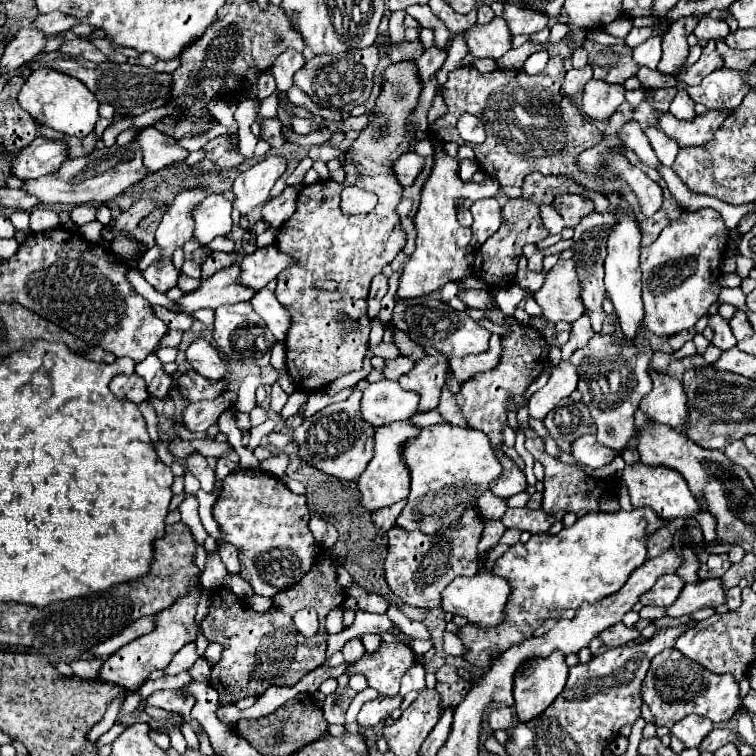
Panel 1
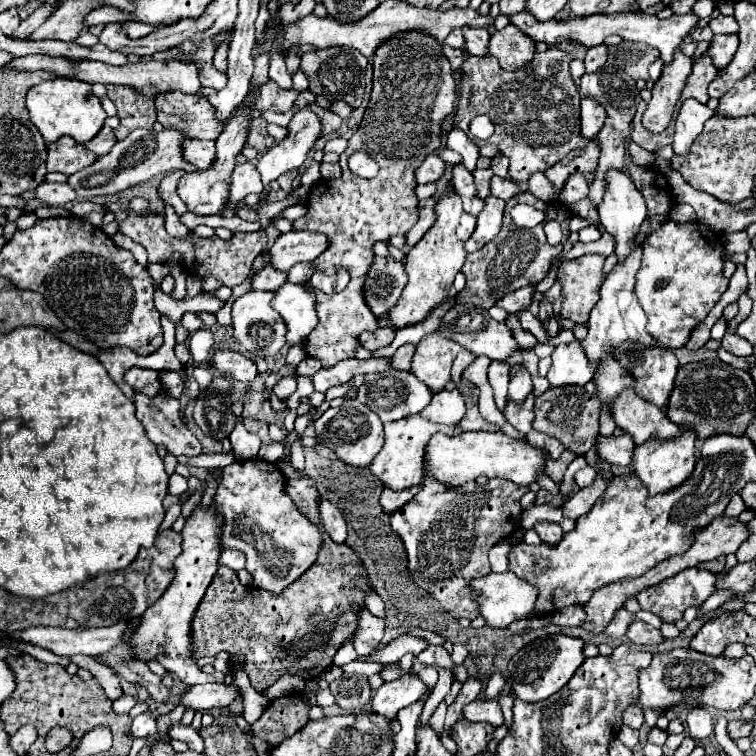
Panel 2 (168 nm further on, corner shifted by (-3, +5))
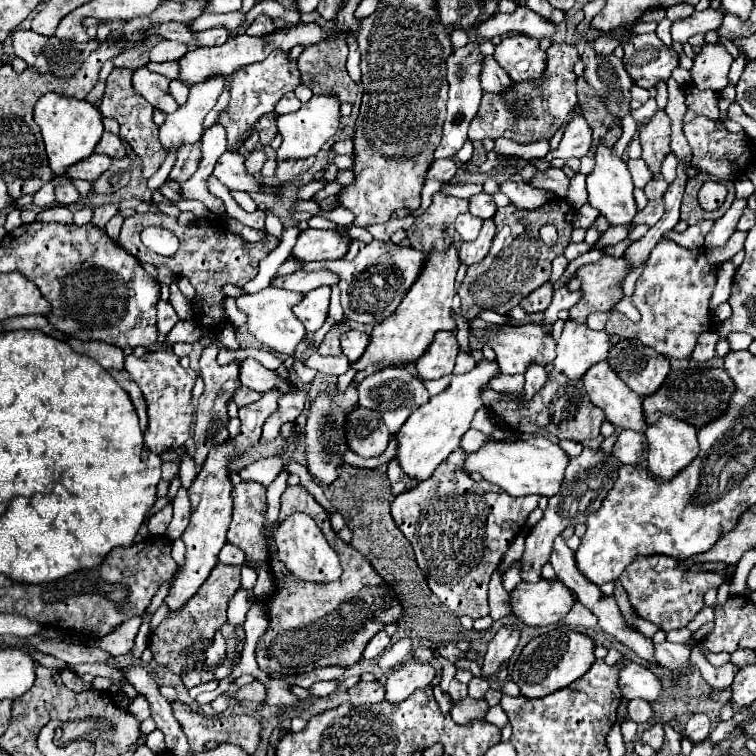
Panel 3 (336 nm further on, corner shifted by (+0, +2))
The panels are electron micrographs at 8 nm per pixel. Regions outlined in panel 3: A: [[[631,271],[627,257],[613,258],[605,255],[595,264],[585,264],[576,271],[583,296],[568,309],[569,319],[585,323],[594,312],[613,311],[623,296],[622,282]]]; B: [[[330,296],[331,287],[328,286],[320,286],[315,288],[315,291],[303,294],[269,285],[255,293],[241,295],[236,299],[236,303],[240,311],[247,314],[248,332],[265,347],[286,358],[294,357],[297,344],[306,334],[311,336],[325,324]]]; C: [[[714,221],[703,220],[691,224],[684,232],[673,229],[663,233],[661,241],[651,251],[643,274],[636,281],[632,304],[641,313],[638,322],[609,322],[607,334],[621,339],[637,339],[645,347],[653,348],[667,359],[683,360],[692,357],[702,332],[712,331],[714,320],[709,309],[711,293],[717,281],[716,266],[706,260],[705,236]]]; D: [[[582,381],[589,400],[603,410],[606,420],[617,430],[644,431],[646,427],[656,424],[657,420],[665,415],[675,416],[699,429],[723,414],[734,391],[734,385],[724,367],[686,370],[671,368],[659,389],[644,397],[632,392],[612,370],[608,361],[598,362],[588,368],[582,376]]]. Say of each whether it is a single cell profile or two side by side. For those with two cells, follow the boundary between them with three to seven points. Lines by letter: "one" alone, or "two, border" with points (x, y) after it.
A: one
B: two, border (304, 294), (302, 299), (293, 308), (293, 312), (303, 325), (306, 333)
C: two, border (663, 237), (670, 238), (688, 249), (703, 249)
D: two, border (642, 397), (642, 416), (646, 426)

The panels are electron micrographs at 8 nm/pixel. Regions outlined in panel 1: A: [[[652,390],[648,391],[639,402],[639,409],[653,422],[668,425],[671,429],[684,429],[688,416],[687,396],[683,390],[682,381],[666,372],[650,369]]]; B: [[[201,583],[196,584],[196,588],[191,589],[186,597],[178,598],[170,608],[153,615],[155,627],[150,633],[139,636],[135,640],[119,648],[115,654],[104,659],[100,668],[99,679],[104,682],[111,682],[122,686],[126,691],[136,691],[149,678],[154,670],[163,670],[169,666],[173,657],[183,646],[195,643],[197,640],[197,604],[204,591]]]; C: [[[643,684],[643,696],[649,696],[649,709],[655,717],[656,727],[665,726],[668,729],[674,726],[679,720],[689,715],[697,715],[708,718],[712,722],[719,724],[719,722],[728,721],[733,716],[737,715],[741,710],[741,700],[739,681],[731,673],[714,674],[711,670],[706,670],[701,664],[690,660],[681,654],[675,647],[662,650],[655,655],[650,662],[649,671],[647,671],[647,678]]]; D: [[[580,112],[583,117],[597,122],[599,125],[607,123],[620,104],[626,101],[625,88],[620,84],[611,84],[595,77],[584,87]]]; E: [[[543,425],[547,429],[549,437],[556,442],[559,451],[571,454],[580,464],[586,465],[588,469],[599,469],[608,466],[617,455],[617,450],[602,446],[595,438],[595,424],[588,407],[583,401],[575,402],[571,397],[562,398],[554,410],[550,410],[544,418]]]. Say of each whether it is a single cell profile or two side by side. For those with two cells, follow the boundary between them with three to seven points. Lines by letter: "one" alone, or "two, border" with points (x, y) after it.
A: one
B: one
C: one
D: one
E: two, border (594, 435), (585, 434), (577, 437), (570, 444), (571, 453)

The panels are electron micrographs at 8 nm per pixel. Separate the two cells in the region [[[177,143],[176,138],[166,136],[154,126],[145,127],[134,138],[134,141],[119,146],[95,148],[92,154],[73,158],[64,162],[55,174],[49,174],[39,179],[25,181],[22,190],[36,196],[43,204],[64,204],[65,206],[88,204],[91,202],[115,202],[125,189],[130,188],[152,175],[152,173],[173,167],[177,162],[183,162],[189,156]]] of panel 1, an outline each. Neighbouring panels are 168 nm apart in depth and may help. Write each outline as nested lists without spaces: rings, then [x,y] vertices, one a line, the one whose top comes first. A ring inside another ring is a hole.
[[[154,126],[141,129],[134,141],[142,150],[145,169],[152,173],[173,167],[190,154],[189,150],[179,146],[176,138],[166,136]]]
[[[137,141],[125,146],[113,144],[111,147],[95,148],[92,154],[73,158],[64,162],[55,174],[25,181],[22,190],[36,196],[43,204],[64,204],[65,206],[88,204],[91,202],[115,202],[125,189],[130,188],[152,175],[143,165],[143,153]]]

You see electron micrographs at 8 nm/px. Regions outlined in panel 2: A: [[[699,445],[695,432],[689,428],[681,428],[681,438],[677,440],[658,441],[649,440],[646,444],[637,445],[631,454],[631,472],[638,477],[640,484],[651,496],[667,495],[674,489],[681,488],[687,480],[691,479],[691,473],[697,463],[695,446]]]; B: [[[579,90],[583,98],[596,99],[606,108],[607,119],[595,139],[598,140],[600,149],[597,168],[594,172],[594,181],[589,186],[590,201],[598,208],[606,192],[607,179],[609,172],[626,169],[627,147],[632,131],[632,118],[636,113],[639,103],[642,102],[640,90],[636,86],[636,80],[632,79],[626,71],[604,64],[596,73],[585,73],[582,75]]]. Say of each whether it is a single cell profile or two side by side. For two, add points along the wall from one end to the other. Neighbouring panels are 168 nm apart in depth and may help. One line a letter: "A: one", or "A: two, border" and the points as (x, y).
A: one
B: one

